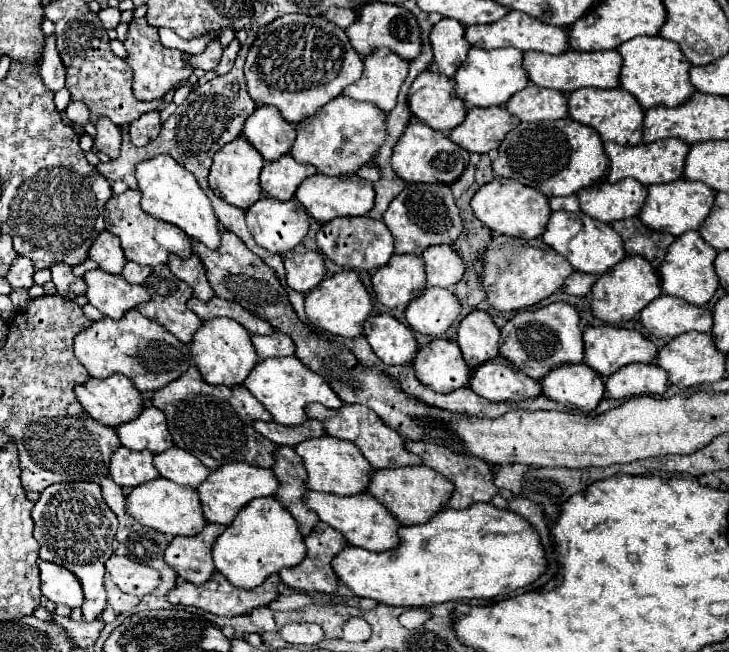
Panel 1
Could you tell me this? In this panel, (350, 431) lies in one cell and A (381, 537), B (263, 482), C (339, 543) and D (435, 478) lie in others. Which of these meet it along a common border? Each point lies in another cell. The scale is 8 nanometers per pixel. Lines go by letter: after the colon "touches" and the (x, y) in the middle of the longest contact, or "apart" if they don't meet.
A: apart
B: apart
C: apart
D: touches (397, 467)

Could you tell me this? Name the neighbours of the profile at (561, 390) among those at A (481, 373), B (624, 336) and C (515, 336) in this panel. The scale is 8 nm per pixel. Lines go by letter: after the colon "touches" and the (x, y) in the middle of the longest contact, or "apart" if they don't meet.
A: touches (540, 387)
B: touches (593, 369)
C: touches (557, 367)

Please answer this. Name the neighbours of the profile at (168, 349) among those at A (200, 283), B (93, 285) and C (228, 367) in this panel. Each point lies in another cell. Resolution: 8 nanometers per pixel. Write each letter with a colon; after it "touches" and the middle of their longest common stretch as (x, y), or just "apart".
A: apart
B: touches (121, 317)
C: touches (190, 354)

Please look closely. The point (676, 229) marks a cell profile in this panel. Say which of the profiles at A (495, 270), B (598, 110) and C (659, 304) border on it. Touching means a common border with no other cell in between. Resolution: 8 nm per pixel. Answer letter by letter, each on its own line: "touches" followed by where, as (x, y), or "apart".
A: apart
B: apart
C: apart

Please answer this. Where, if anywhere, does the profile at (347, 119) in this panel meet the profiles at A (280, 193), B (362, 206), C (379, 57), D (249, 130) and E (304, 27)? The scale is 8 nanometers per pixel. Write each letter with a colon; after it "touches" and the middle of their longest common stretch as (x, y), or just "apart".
A: touches (303, 163)
B: touches (337, 175)
C: touches (365, 101)
D: touches (294, 138)
E: touches (318, 109)

